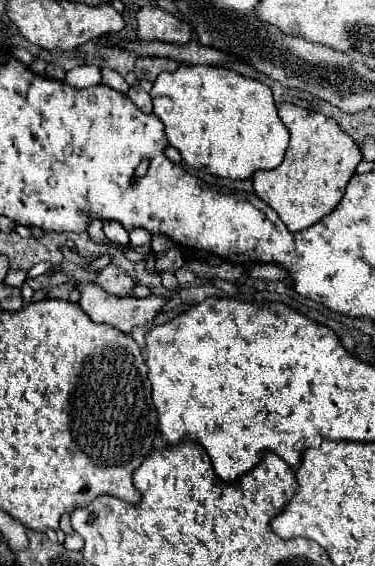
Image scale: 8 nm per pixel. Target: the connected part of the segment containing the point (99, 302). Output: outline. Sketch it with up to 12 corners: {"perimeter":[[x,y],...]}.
{"perimeter":[[82,285],[80,307],[96,323],[130,333],[150,323],[166,297],[114,297]]}

